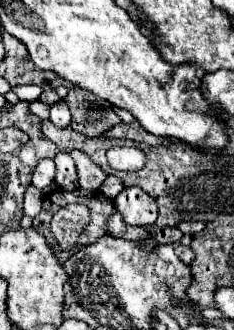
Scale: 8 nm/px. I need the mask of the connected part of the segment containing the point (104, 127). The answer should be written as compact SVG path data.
M70 89L66 105L72 113L72 129L86 137L104 137L108 129L120 123L120 117L112 111L112 105L94 97L84 89Z

